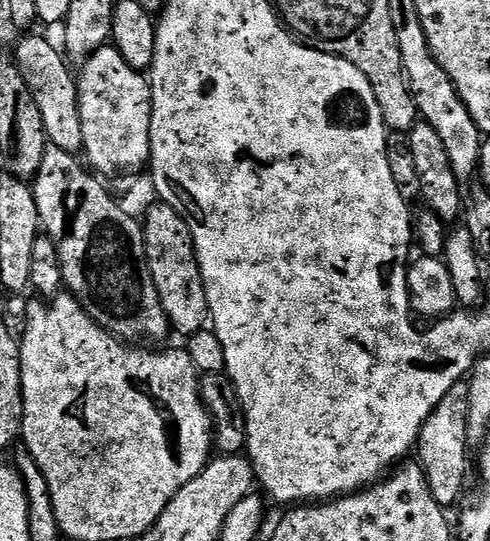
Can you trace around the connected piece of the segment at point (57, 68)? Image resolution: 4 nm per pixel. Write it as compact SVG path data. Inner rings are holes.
M23 35L16 45L18 51L16 65L29 66L31 68L34 68L34 65L36 65L38 74L40 72L48 72L44 82L36 84L31 91L32 98L36 106L39 107L40 114L43 115L43 125L46 127L47 141L51 145L75 144L75 146L78 146L82 142L82 119L78 113L78 85L76 83L76 76L75 73L70 73L71 65L68 63L67 57L59 49L59 53L54 48L48 49L49 46L49 42L40 36Z

